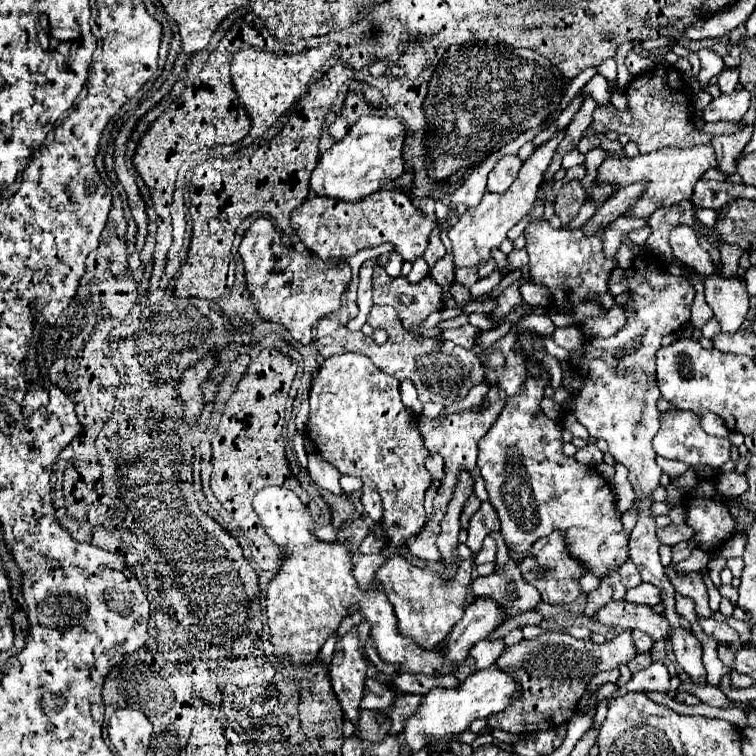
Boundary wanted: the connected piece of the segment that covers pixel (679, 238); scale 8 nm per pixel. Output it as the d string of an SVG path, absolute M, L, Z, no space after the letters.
M674 227L670 231L670 247L672 247L674 259L678 259L680 263L692 267L702 277L712 275L714 271L718 271L712 255L700 245L694 229Z

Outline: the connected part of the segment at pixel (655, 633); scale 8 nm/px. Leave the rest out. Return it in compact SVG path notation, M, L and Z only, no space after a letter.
M610 601L594 615L596 621L622 629L640 629L648 633L654 641L668 639L670 623L660 613L654 613L650 607L640 607L628 601Z

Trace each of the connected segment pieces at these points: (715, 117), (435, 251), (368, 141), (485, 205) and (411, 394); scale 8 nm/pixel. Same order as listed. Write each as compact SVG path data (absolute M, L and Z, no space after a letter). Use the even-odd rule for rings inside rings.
M736 89L728 95L712 99L704 107L704 121L740 121L750 107L750 93L746 89Z
M434 229L432 231L432 235L430 235L430 243L428 243L428 247L426 247L426 251L424 251L424 261L428 263L428 267L432 269L434 267L434 263L438 261L438 259L442 259L446 255L446 249L444 249L444 243L440 241L440 233L438 233L438 229Z
M360 117L346 133L344 139L336 141L328 151L322 153L316 171L312 171L310 187L316 195L332 199L360 201L370 193L380 191L382 183L394 181L404 173L402 145L406 139L406 127L392 117Z
M564 129L556 131L550 141L546 141L546 143L542 143L534 149L534 153L522 163L522 167L518 171L518 177L506 193L502 193L502 195L484 193L482 201L476 207L466 209L460 215L460 221L448 231L448 237L450 237L450 243L452 243L452 261L454 261L456 269L460 269L460 267L478 267L480 263L488 261L490 251L494 247L500 247L500 243L506 239L506 233L520 219L530 213L530 209L534 207L534 203L538 199L538 191L544 183L544 171L548 169L550 159L554 155L558 143L564 139L564 133L566 133Z
M404 379L404 381L400 383L400 391L402 391L402 403L404 403L404 407L406 407L406 409L412 409L414 415L420 415L422 403L418 401L418 393L416 393L412 381Z

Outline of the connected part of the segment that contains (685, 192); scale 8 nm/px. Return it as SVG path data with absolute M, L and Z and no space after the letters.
M696 145L696 147L690 147L690 149L664 149L664 151L648 153L648 155L638 155L638 157L632 157L632 159L630 157L626 157L626 159L606 159L598 169L596 183L614 183L620 189L620 187L626 187L630 183L646 181L646 191L636 201L636 205L628 209L626 217L648 219L660 207L670 207L670 205L680 203L682 199L690 199L694 183L708 169L716 169L716 167L718 167L718 161L716 161L712 145Z

